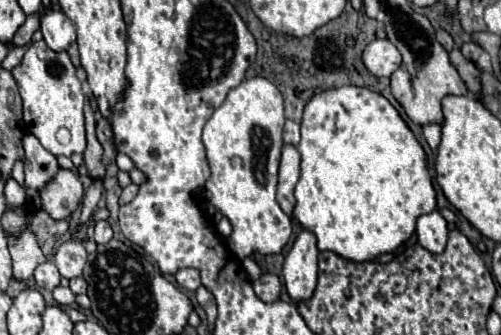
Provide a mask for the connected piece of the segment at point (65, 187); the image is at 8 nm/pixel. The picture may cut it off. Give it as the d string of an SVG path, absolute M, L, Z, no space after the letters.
M60 170L50 182L40 190L42 210L46 210L54 220L70 218L76 208L80 208L84 198L84 188L72 170Z

